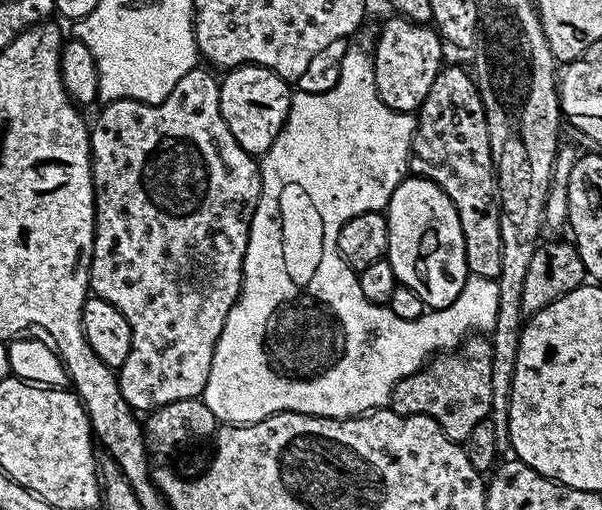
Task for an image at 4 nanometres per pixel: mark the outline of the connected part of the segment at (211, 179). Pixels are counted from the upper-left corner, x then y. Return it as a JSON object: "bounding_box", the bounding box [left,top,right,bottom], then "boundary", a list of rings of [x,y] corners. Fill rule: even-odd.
{"bounding_box":[89,69,262,412],"boundary":[[[202,69],[188,71],[180,84],[172,88],[170,95],[155,106],[127,98],[105,103],[98,119],[89,127],[90,163],[94,177],[94,251],[90,265],[90,289],[97,297],[108,300],[108,304],[117,308],[132,328],[132,348],[128,352],[128,360],[124,360],[117,375],[120,392],[124,392],[124,400],[128,400],[128,404],[136,412],[149,412],[176,400],[202,397],[208,384],[208,372],[212,372],[212,356],[220,340],[220,332],[224,328],[228,312],[242,293],[242,269],[250,239],[250,225],[262,195],[259,159],[244,152],[244,148],[236,144],[236,136],[228,132],[228,124],[224,124],[224,116],[220,112],[219,79],[213,78],[209,69]]]}

